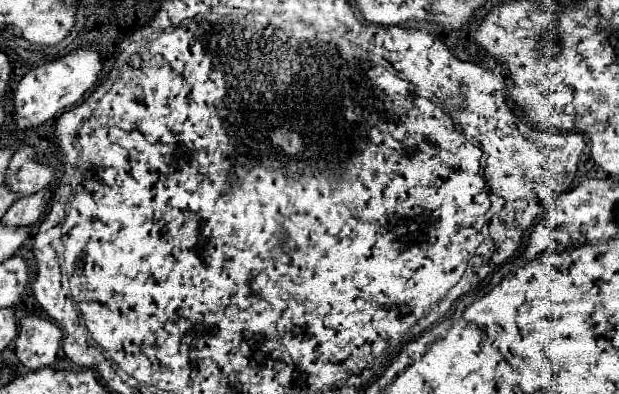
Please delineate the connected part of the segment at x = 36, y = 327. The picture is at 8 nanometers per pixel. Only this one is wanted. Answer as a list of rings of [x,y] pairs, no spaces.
[[[26,316],[18,322],[16,356],[28,370],[52,366],[60,348],[62,332],[44,318]]]

